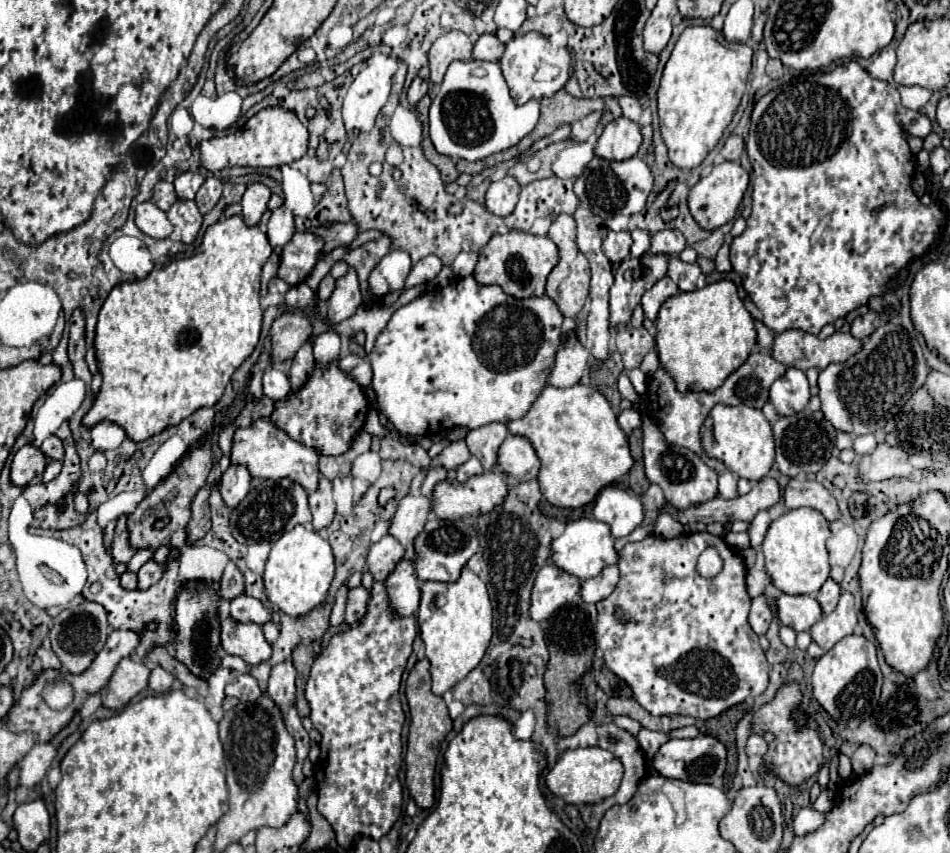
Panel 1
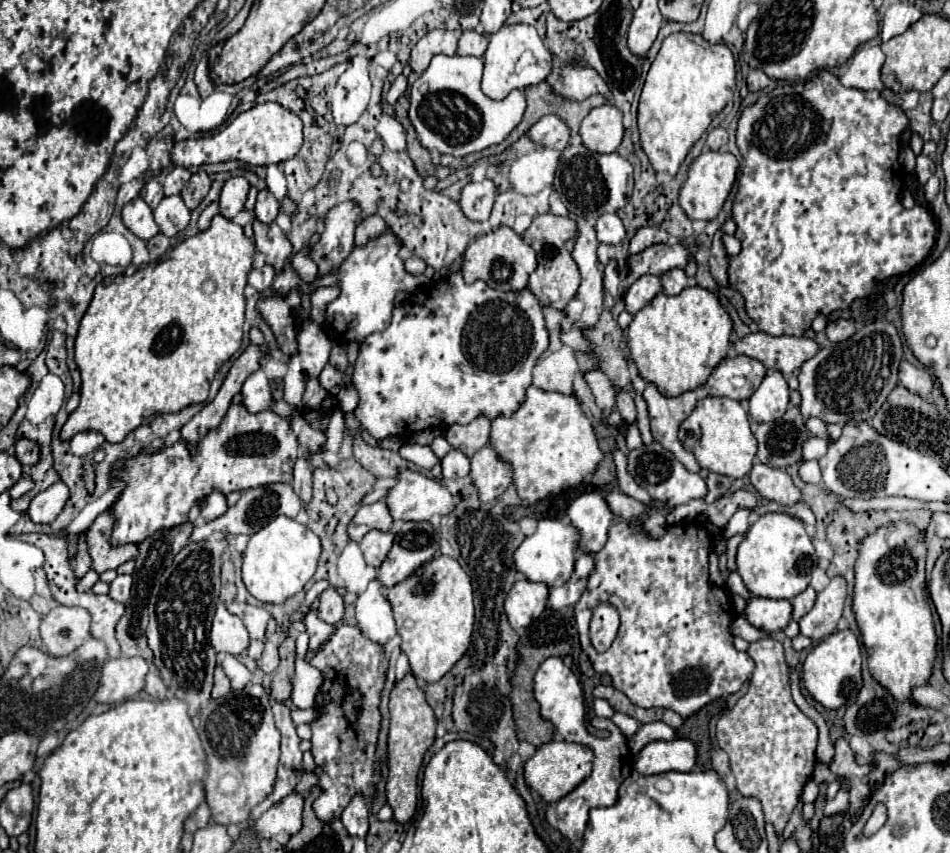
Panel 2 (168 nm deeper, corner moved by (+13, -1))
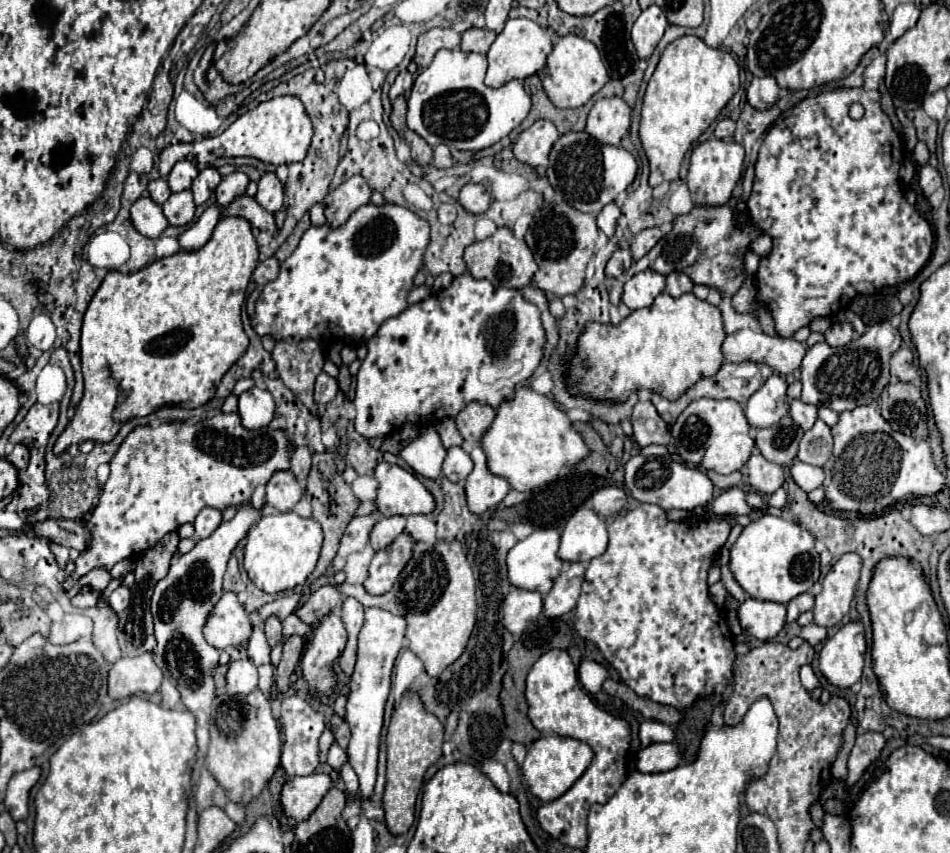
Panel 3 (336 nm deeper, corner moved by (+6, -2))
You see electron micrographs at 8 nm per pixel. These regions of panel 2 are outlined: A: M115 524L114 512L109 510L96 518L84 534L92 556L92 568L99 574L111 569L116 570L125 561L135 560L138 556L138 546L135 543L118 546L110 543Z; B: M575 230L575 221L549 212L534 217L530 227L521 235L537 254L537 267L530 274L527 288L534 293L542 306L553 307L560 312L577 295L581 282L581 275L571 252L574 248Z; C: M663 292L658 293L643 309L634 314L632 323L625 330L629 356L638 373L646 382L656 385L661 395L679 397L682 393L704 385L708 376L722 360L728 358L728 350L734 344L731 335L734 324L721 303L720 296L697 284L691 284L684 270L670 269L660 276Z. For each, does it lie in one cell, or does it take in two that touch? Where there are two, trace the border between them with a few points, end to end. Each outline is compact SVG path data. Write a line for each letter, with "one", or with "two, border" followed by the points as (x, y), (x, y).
A: one
B: one
C: two, border (691, 284), (677, 294), (671, 295), (663, 292)

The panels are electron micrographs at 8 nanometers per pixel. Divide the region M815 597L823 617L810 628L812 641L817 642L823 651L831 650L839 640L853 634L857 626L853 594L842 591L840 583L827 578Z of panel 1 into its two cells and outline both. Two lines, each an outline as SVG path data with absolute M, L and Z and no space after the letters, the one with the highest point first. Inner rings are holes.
M827 578L827 581L821 586L821 589L815 596L817 602L821 605L823 615L835 610L839 597L841 597L841 591L840 583L837 583L832 578Z
M841 591L835 610L823 615L810 628L812 641L817 642L823 651L831 650L839 640L854 633L857 626L857 612L853 606L853 594Z

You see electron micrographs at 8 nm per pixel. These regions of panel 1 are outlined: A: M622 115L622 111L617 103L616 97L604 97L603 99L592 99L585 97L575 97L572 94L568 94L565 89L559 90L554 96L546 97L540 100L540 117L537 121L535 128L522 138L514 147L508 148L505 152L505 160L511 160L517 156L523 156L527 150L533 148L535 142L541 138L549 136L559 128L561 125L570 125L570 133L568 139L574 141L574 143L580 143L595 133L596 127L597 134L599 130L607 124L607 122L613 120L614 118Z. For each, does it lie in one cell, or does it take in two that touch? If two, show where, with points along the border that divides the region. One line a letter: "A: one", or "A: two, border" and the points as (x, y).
A: two, border (569, 124), (593, 111), (597, 111), (600, 114), (598, 124)

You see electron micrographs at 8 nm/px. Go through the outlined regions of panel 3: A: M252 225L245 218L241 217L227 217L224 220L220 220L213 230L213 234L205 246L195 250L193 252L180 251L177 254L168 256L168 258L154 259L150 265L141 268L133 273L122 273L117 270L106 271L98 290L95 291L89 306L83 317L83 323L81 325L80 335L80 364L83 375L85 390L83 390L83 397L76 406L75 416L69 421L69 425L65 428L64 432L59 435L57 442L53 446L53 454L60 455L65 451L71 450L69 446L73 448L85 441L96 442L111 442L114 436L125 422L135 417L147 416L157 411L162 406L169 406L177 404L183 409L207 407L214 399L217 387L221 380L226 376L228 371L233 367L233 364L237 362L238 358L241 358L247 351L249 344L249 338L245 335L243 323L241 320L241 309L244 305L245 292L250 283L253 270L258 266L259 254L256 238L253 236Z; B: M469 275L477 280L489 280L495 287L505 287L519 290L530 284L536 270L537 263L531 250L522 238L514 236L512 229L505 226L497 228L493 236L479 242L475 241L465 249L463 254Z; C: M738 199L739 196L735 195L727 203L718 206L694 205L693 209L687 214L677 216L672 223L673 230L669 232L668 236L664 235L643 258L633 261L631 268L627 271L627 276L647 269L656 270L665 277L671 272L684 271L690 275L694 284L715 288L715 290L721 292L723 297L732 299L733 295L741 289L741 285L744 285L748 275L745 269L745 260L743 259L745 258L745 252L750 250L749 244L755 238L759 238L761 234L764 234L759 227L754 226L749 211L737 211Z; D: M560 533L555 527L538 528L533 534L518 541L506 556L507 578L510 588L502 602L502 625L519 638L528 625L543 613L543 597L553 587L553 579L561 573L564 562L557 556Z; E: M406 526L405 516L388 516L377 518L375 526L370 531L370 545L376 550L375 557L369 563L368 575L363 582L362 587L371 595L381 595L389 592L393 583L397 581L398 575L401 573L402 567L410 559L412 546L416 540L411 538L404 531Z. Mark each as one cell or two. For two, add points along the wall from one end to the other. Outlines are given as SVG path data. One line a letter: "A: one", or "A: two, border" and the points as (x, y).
A: one
B: one
C: one
D: two, border (512, 587), (521, 587), (536, 591), (542, 595)
E: two, border (403, 530), (391, 542), (376, 551)

